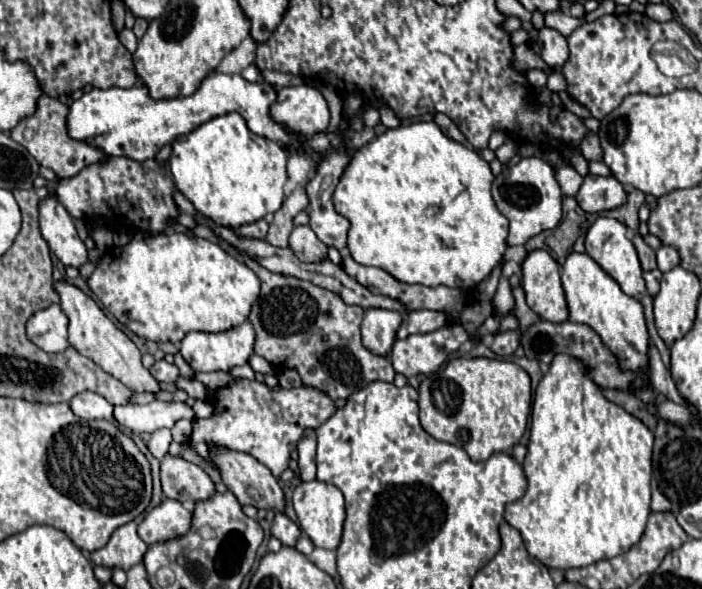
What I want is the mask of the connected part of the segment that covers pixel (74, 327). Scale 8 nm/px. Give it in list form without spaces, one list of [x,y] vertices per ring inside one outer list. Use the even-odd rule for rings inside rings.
[[[55,282],[55,290],[61,296],[61,308],[69,318],[69,344],[83,356],[91,358],[107,374],[123,382],[131,392],[153,392],[159,394],[161,386],[151,376],[151,372],[141,364],[139,348],[103,314],[103,310],[79,288],[67,282]]]

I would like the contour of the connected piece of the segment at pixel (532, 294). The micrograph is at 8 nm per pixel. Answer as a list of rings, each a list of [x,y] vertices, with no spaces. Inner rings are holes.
[[[543,248],[531,250],[521,262],[521,286],[527,296],[529,308],[549,322],[565,322],[567,302],[563,296],[559,264]]]

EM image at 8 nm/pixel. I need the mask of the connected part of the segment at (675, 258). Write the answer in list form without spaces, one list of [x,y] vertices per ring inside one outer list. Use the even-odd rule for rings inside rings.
[[[661,246],[657,250],[657,268],[661,272],[667,272],[679,264],[679,254],[671,246]]]

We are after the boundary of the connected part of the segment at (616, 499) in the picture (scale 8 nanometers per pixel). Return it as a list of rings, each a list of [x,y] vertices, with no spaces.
[[[557,354],[535,390],[531,438],[523,460],[527,492],[505,506],[505,520],[521,532],[529,554],[551,570],[581,568],[619,556],[639,542],[651,514],[651,450],[653,432],[621,406],[609,402],[581,360]]]

